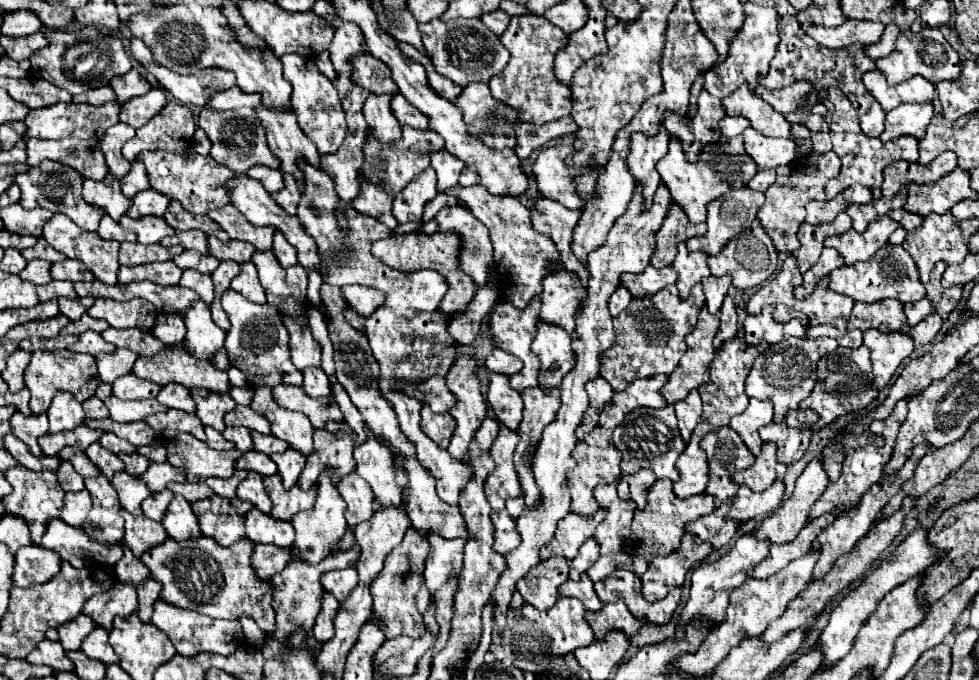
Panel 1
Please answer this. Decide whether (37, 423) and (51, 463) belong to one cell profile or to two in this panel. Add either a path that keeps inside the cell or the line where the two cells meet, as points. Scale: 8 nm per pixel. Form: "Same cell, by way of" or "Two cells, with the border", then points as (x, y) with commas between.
Two cells, with the border (11, 431), (12, 434), (14, 434), (16, 438), (19, 438), (36, 456), (43, 455)

